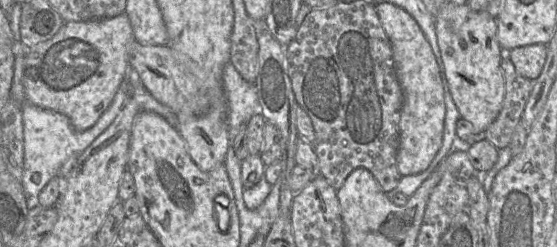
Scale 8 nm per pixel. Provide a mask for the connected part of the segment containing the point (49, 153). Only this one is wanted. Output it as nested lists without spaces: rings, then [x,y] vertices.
[[[129,69],[127,81],[128,84],[124,84],[124,82],[122,83],[113,101],[101,114],[97,122],[83,132],[76,131],[72,127],[68,117],[65,115],[35,106],[26,100],[25,97],[25,102],[22,105],[24,166],[21,183],[24,191],[31,201],[36,202],[41,190],[53,177],[59,174],[61,166],[68,160],[69,157],[72,155],[80,155],[113,123],[129,98],[133,98],[137,102],[140,111],[149,111],[163,117],[173,128],[179,131],[180,124],[177,114],[169,107],[157,101],[147,91],[139,78],[136,76],[136,72]]]

